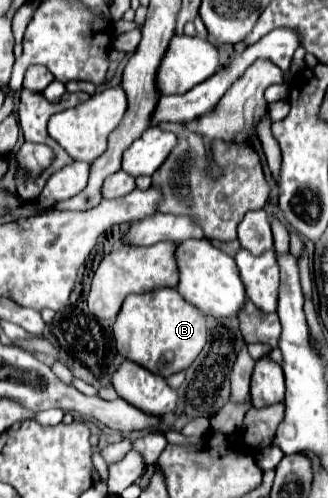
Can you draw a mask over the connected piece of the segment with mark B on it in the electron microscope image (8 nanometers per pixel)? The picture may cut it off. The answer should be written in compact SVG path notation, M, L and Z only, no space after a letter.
M159 287L143 295L129 295L113 325L113 335L119 353L155 375L169 377L187 369L207 343L205 315L191 303L181 299L177 289Z

